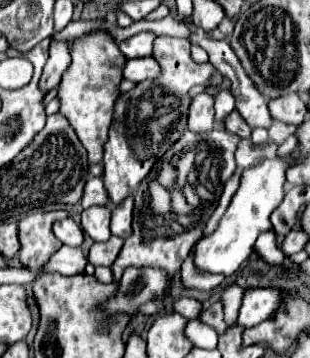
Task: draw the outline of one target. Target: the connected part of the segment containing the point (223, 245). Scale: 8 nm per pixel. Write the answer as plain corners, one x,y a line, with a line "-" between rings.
274,157
274,159
264,159
264,163
260,163
258,167
244,169
240,187
232,197
228,211
220,219
218,229
212,235
202,237
194,247
194,267
198,267
198,271
232,275
234,271
240,269
240,265
250,257
258,233
272,227
270,213
280,205
284,197
284,181
286,181
284,173
288,169
288,163
290,157
284,159

